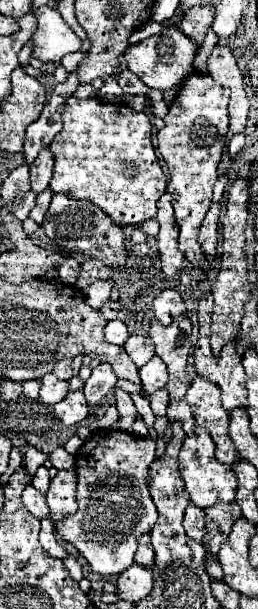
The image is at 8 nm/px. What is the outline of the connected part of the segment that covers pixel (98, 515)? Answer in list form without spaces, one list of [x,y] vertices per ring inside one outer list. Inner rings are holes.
[[[96,431],[76,453],[78,511],[56,523],[60,539],[72,543],[90,563],[94,573],[118,575],[134,563],[140,535],[150,533],[158,519],[148,493],[148,467],[156,459],[156,443],[124,431]]]

